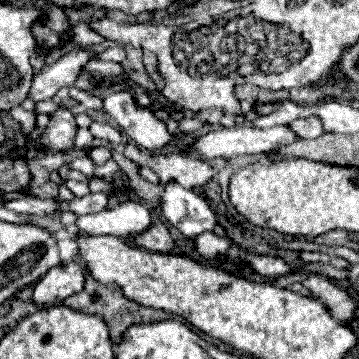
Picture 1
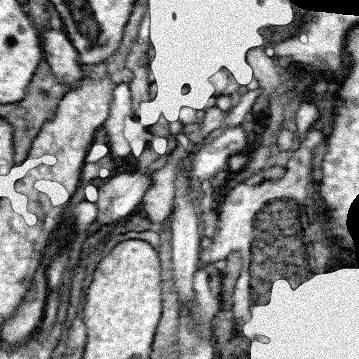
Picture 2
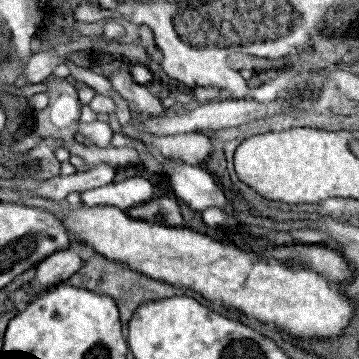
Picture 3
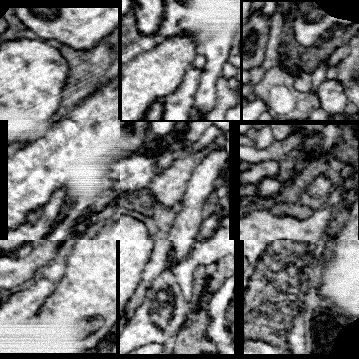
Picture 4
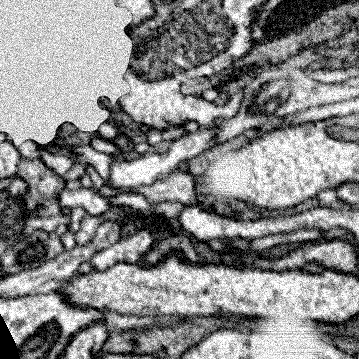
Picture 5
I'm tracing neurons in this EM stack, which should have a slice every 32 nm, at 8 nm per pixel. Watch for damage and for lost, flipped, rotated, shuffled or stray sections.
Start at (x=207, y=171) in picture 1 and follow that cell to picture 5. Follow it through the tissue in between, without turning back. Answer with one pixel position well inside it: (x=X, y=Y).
(x=179, y=186)

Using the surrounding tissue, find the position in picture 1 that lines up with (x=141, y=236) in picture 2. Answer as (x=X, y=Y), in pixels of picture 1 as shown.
(x=225, y=186)

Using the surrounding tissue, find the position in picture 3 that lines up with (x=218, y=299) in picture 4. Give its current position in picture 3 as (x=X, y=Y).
(x=268, y=50)

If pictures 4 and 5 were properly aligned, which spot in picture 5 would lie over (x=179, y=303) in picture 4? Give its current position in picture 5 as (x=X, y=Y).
(x=256, y=90)

